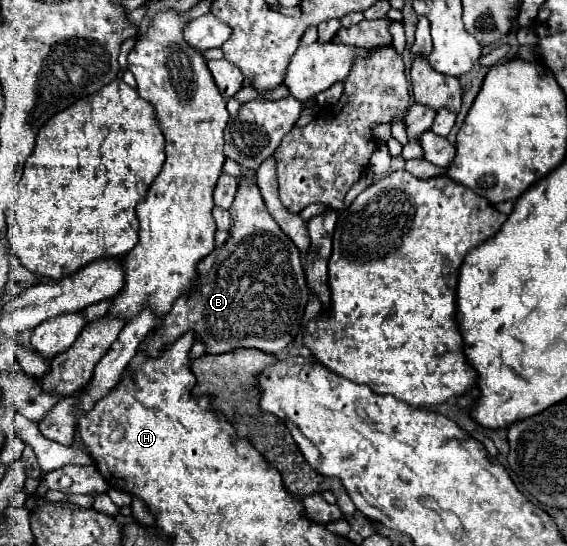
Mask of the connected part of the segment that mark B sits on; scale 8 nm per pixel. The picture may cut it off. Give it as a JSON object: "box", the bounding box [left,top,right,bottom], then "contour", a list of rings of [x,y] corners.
{"box":[140,171,310,357],"contour":[[[246,171],[240,177],[240,185],[238,185],[234,203],[230,207],[230,215],[232,215],[232,227],[230,227],[228,241],[216,247],[210,253],[210,257],[204,257],[198,265],[200,281],[202,281],[200,291],[196,295],[184,295],[182,299],[178,299],[172,311],[164,317],[162,325],[154,331],[154,335],[148,341],[140,343],[140,349],[146,349],[150,357],[158,357],[166,345],[170,345],[186,331],[196,331],[196,339],[204,341],[208,347],[208,353],[214,353],[214,355],[234,351],[240,347],[260,349],[270,355],[282,355],[298,335],[300,319],[304,315],[304,307],[310,297],[306,277],[304,277],[304,267],[302,267],[302,253],[282,233],[274,217],[268,213],[268,207],[256,183],[256,171]]]}

